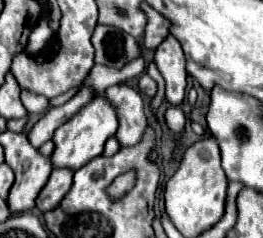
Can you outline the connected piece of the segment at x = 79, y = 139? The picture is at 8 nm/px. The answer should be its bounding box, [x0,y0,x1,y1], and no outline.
[51,96,119,170]

